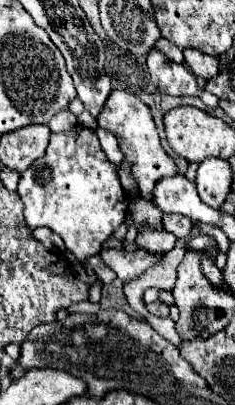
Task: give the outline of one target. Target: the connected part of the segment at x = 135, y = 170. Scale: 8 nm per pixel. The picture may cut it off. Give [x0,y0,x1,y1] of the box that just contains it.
[97,91,177,203]

